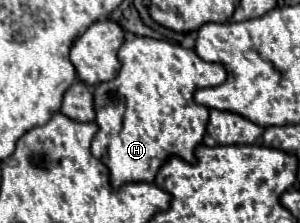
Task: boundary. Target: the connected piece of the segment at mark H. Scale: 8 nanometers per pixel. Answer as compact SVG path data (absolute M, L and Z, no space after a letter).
M130 37L118 51L122 63L120 73L106 83L98 83L94 89L96 125L100 127L92 141L92 155L110 169L112 187L120 187L130 181L152 183L158 169L170 157L180 157L186 163L196 163L196 147L202 143L206 133L210 109L194 101L194 93L204 87L216 87L226 81L226 67L222 63L208 63L196 55L194 49L186 49L168 41L150 37Z

